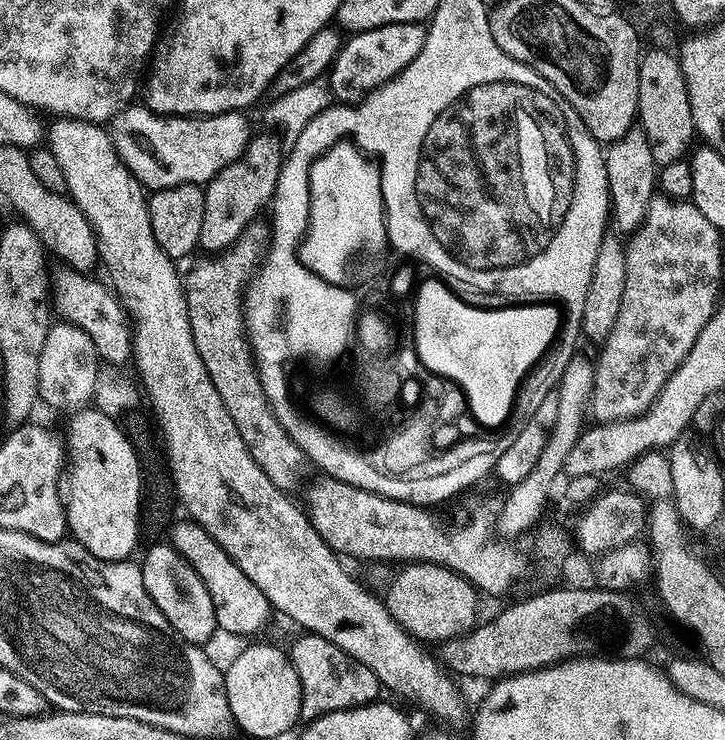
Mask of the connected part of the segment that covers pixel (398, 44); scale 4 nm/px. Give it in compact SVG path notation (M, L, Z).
M387 24L378 26L374 30L357 32L351 38L343 41L341 50L336 56L326 80L330 85L330 92L336 96L341 105L351 106L361 103L369 94L375 93L377 88L390 82L414 58L418 58L418 50L426 42L426 28L424 24Z

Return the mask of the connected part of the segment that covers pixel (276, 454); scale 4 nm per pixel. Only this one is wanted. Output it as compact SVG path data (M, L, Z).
M249 230L236 243L221 254L204 258L201 264L196 264L183 277L184 297L188 300L188 317L190 330L194 338L194 346L198 346L198 354L210 374L210 382L214 382L214 390L222 394L222 406L230 413L238 434L242 434L242 442L246 442L246 450L250 450L250 458L262 466L262 474L278 486L278 490L296 494L300 488L300 479L304 476L306 461L304 451L286 434L286 430L278 422L278 418L268 405L266 394L262 390L260 371L256 368L256 357L252 355L252 345L246 331L246 289L253 283L258 269L266 256L266 244L255 236L255 231Z

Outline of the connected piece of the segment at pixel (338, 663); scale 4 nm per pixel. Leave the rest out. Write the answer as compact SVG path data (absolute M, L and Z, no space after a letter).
M300 634L290 647L292 665L302 686L301 721L318 719L322 714L330 714L347 708L360 708L371 704L382 692L382 685L370 670L370 666L362 666L346 650L334 646L334 642L326 642L326 638L311 634Z

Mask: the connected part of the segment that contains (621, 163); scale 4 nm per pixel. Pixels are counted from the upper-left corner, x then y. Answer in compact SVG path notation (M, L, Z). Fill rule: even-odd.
M633 126L620 140L607 145L604 152L604 165L606 166L606 178L608 179L608 202L610 205L610 224L617 233L632 234L643 224L648 207L654 193L658 188L658 165L654 162L654 154L650 154L650 144L646 134L638 126Z

